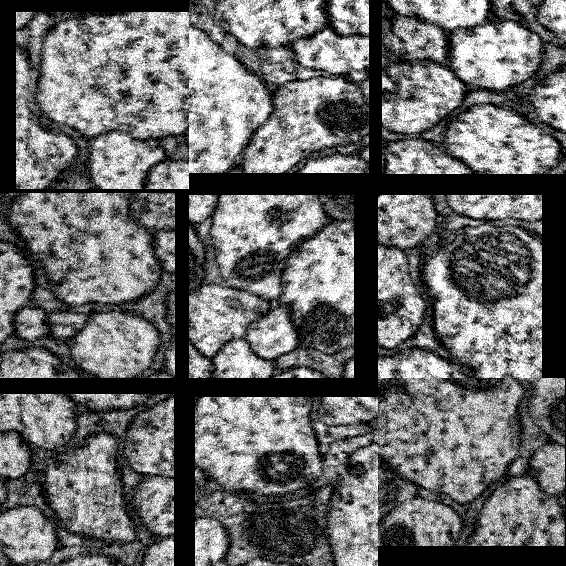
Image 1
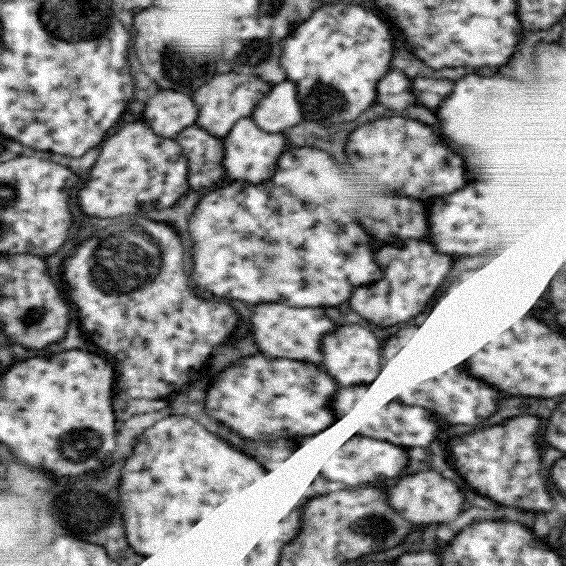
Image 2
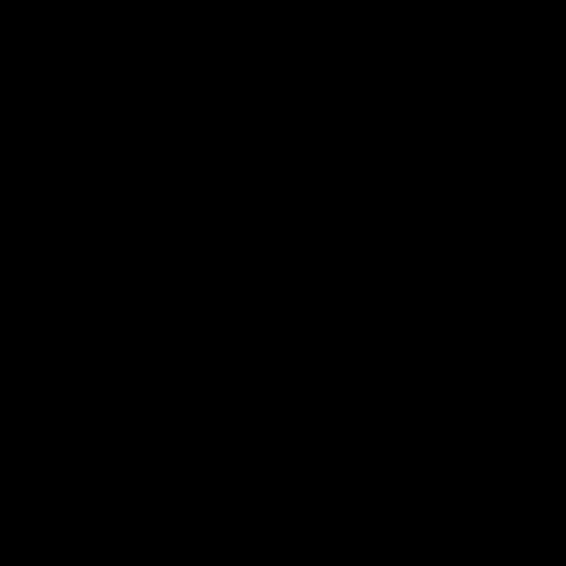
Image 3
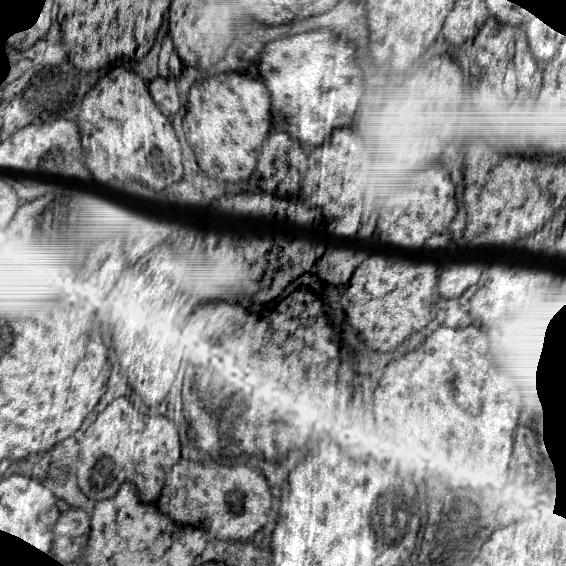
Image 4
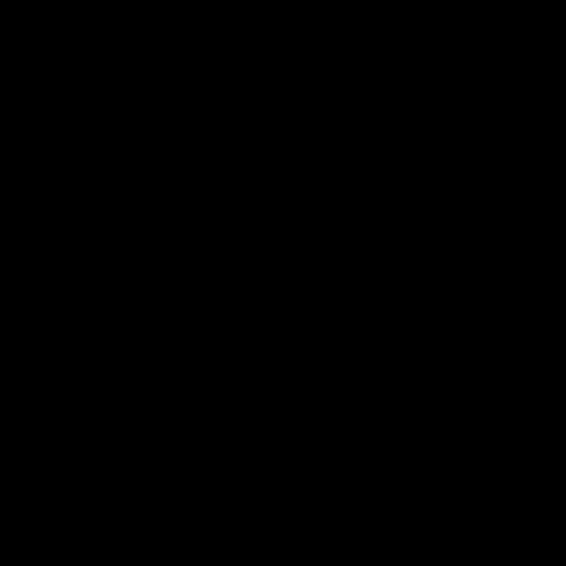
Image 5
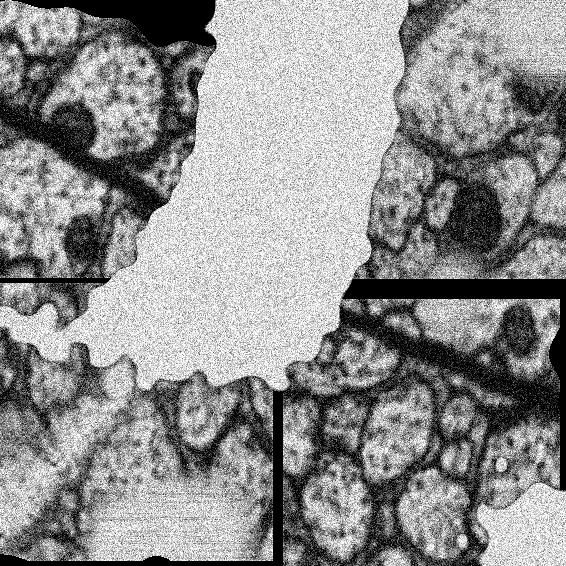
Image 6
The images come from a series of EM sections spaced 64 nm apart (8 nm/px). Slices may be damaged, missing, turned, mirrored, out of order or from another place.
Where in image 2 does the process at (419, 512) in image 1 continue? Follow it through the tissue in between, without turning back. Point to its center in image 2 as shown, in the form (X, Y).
(30, 194)

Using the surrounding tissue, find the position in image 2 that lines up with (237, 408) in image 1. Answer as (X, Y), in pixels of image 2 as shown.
(43, 386)

